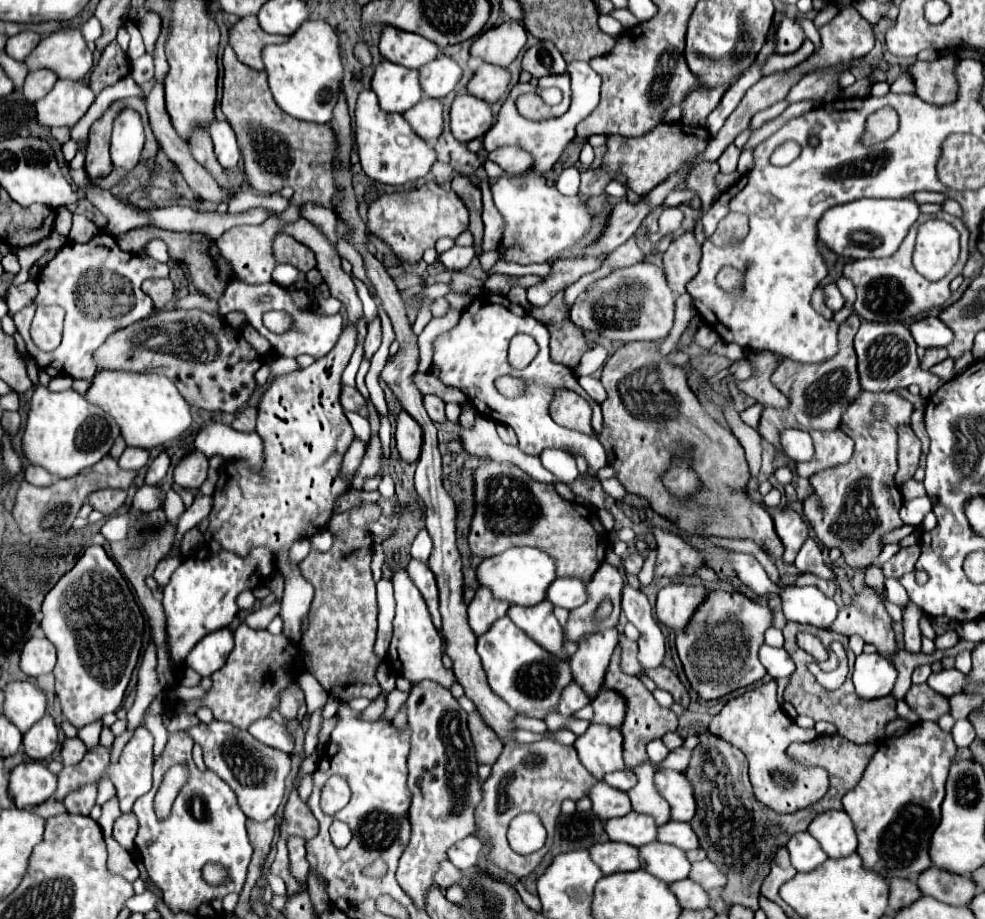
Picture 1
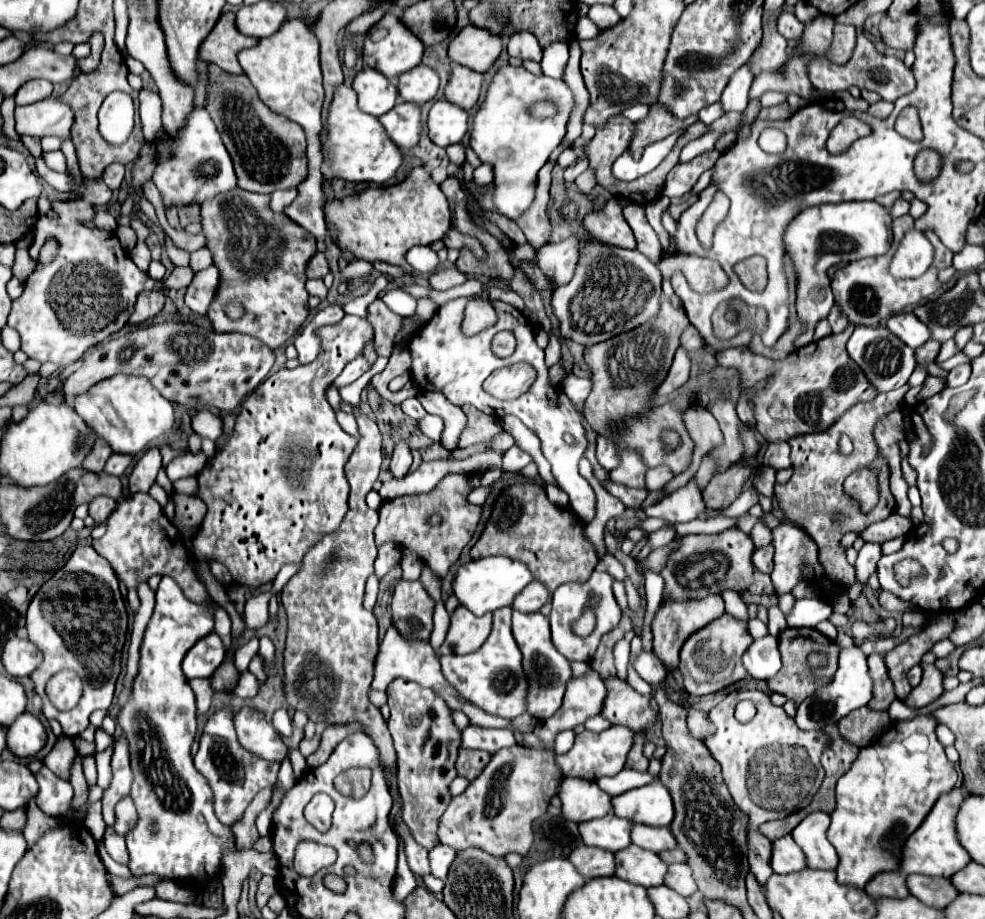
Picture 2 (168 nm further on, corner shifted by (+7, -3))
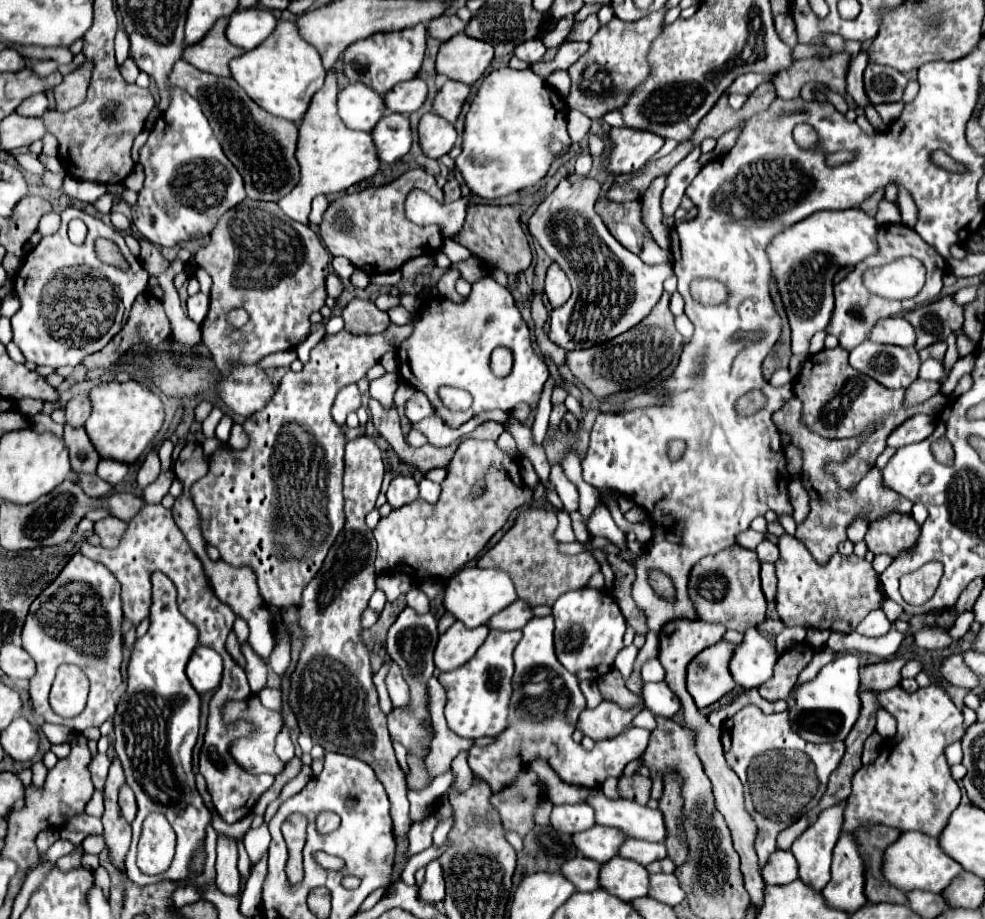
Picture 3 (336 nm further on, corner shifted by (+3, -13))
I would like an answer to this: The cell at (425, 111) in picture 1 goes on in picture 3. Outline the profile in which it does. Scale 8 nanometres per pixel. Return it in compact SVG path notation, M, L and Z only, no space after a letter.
M385 114L377 126L371 130L375 148L379 150L379 160L385 164L397 162L411 148L411 128L403 114Z

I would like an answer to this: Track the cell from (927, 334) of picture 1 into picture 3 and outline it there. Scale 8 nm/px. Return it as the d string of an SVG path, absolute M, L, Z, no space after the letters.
M897 316L897 318L883 318L883 322L877 322L871 328L871 334L869 334L867 340L879 342L879 344L913 346L915 344L915 330L901 316Z

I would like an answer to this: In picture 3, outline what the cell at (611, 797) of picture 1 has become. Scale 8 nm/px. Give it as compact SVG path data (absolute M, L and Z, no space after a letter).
M585 802L559 804L559 806L553 806L549 822L551 826L555 826L555 830L563 834L575 834L575 832L583 832L595 826L595 812Z

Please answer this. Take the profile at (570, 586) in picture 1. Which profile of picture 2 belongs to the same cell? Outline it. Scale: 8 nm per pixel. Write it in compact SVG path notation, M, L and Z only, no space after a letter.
M535 580L515 598L513 608L519 612L539 612L547 602L551 602L551 590Z

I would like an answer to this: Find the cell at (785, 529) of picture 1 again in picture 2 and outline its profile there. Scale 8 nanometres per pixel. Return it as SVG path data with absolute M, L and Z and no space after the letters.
M779 524L773 528L773 546L775 546L775 570L771 572L771 580L777 594L791 592L797 586L803 564L813 564L821 574L823 568L819 564L815 542L795 524Z

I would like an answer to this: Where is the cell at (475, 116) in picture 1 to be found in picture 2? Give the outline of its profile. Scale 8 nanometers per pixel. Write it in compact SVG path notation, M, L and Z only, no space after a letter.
M439 98L429 112L429 138L437 146L451 146L463 140L469 130L469 112L451 104L445 98Z

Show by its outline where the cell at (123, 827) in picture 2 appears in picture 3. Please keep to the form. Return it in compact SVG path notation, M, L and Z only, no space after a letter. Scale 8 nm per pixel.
M127 782L119 790L119 806L121 806L121 812L123 812L125 820L133 822L135 814L137 814L137 804L135 804L133 790L131 790L131 786L127 786Z

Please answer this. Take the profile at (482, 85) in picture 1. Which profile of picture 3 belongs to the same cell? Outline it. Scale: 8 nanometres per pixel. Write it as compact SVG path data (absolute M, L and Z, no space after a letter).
M447 80L443 84L443 88L435 94L433 112L437 116L445 118L447 122L455 124L455 120L459 116L459 110L461 110L467 96L469 96L469 86L465 86L461 82L455 82L455 80Z

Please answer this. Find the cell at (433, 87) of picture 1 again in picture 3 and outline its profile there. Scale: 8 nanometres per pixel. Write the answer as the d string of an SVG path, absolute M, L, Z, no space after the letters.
M413 78L407 82L399 82L399 86L383 94L383 100L387 102L387 108L391 112L411 114L423 106L425 96L427 96L427 84L421 78Z

